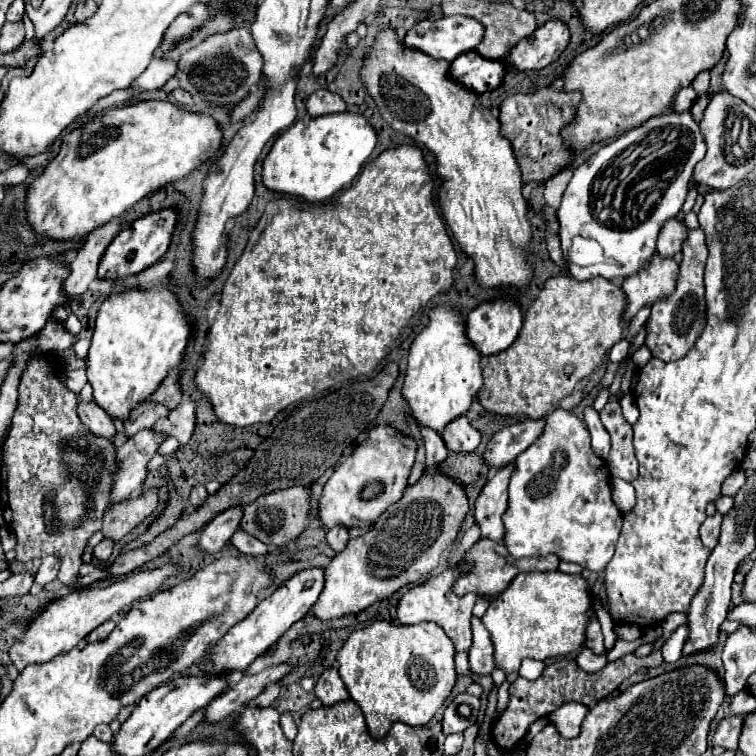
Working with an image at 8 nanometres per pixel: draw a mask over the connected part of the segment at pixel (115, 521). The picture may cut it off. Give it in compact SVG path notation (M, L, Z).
M149 490L143 496L125 500L107 508L103 516L101 532L105 538L121 540L127 532L131 532L139 522L143 522L157 506L157 490Z

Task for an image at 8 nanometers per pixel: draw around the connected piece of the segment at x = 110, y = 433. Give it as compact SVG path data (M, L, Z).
M79 400L79 418L95 436L115 442L115 424L111 416L103 412L103 408L99 408L97 404L85 404L83 400Z

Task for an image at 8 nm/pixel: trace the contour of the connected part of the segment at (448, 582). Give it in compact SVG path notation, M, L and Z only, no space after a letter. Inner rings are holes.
M449 568L441 574L435 574L431 578L427 578L423 584L413 586L409 592L403 594L399 606L397 606L397 620L401 624L419 624L419 622L437 622L447 636L453 640L457 652L461 650L469 650L471 648L471 610L475 604L475 594L465 594L463 598L455 596L451 592L451 586L455 582L455 570Z

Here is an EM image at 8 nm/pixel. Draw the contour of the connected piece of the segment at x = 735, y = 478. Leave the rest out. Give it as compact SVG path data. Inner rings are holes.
M737 468L727 480L725 480L725 484L723 484L723 494L729 494L729 496L735 496L741 488L743 488L743 484L745 484L745 472L741 470L741 468Z

